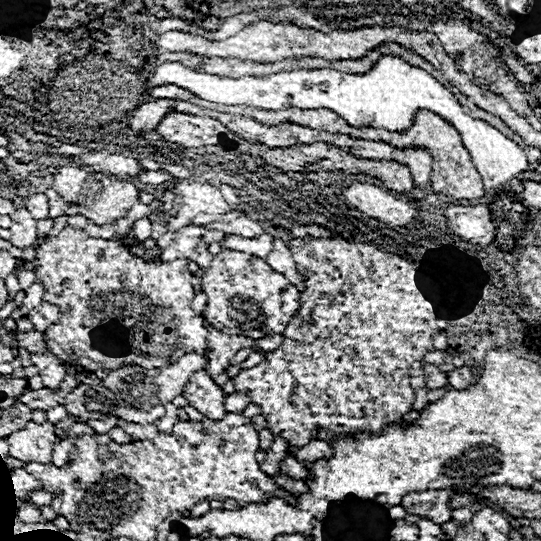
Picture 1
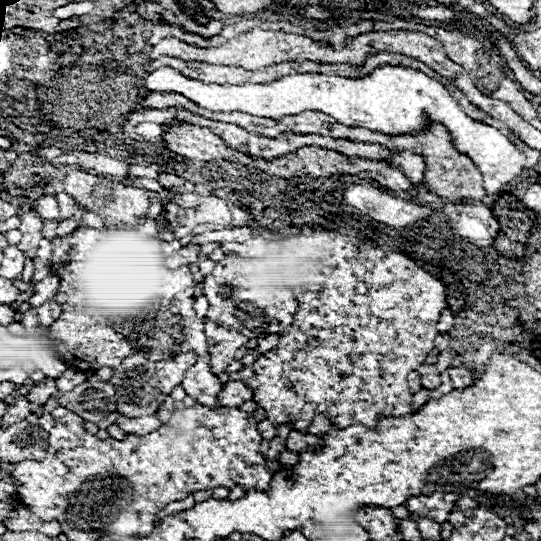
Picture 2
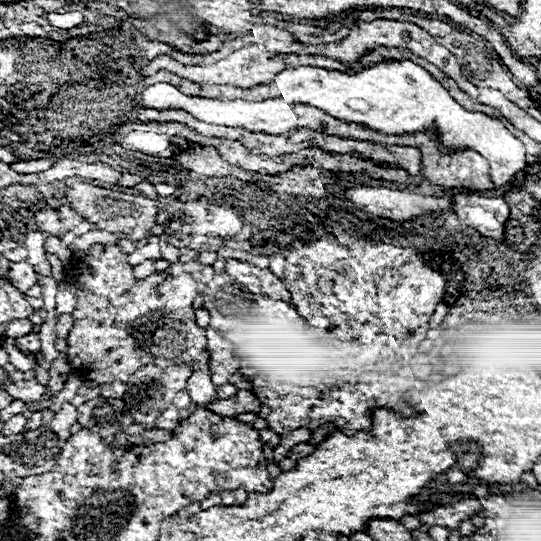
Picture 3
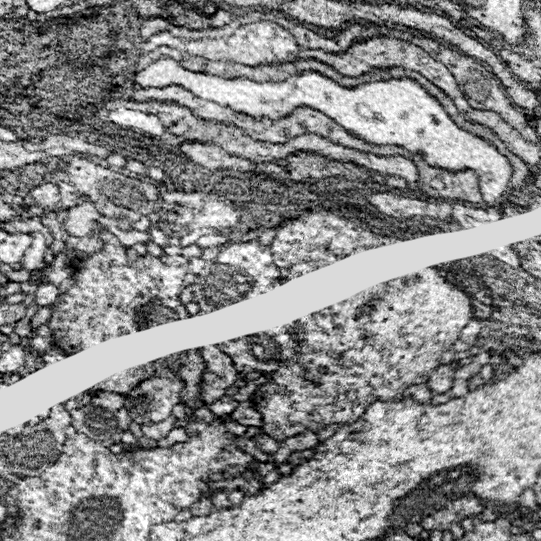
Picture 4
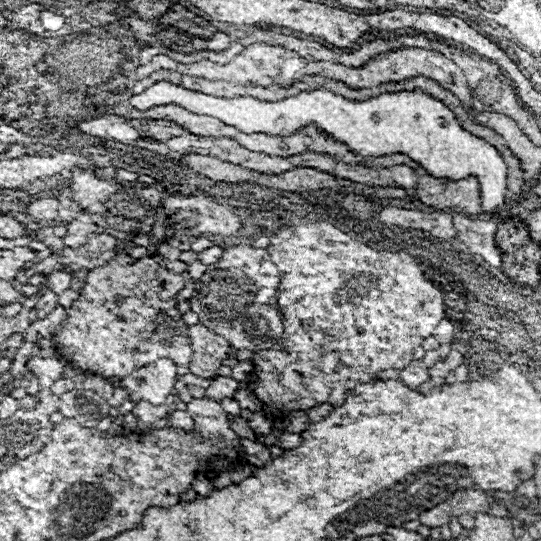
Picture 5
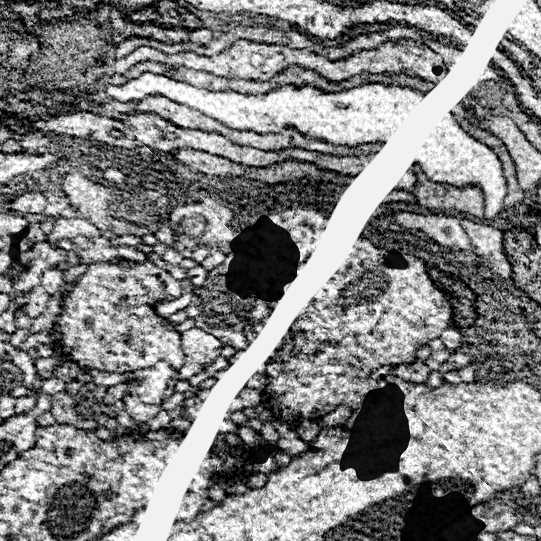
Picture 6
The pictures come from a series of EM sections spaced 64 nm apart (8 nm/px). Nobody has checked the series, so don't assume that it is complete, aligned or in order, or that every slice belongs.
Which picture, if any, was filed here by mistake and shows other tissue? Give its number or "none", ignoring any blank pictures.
none

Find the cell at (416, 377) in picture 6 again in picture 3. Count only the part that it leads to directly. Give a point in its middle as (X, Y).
(422, 369)

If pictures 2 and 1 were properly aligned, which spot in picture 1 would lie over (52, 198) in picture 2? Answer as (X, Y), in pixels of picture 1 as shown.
(44, 198)

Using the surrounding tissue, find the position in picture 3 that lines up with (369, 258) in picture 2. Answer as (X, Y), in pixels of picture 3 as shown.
(369, 254)

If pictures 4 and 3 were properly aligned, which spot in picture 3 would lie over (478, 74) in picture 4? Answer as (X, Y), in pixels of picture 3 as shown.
(479, 56)

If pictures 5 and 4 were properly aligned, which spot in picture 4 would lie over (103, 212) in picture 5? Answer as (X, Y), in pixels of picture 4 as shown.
(104, 202)

